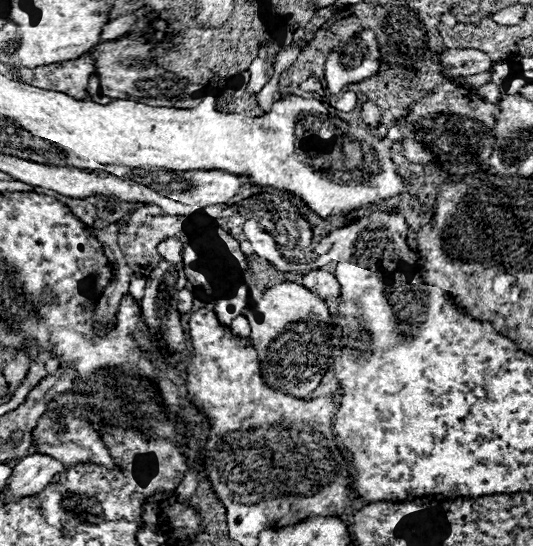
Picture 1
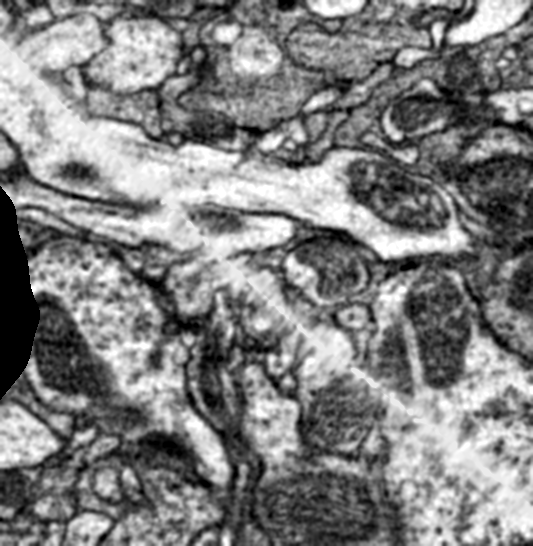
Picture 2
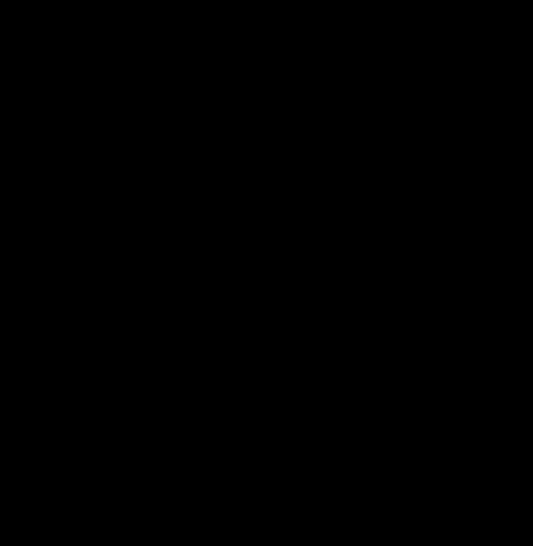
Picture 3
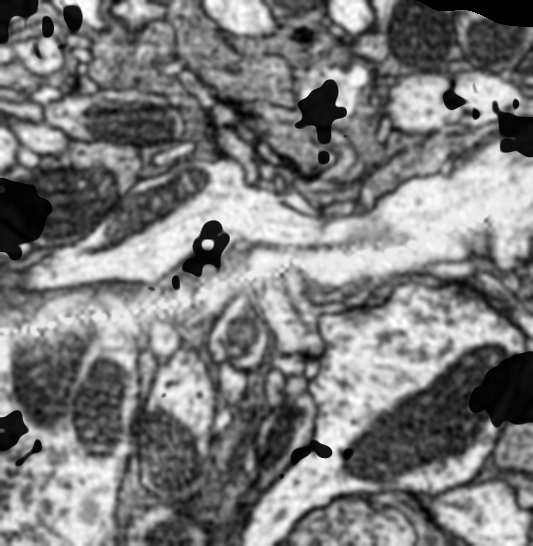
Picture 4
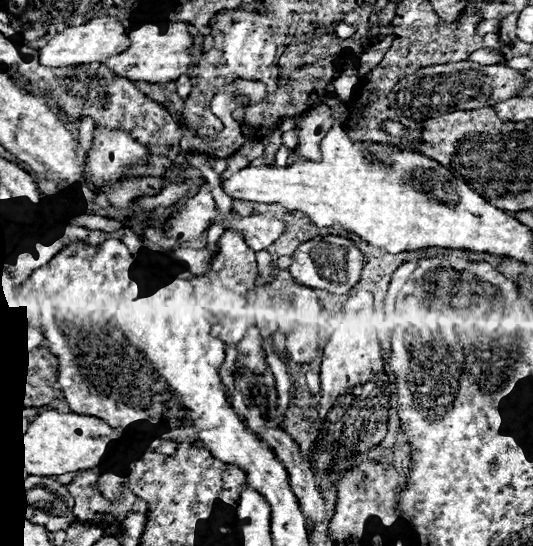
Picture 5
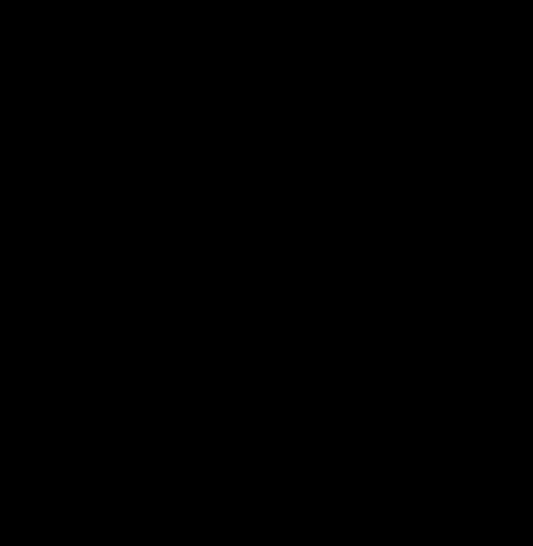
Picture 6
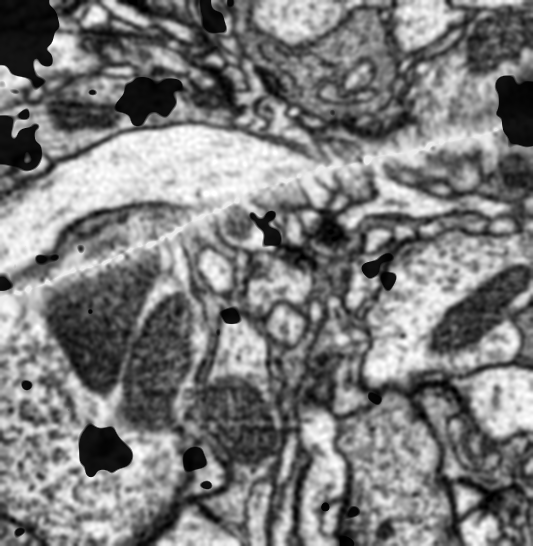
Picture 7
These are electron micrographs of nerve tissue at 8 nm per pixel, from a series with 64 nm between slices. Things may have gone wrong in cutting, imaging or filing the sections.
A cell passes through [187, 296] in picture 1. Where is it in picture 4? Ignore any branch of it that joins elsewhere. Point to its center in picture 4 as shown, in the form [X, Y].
[274, 380]

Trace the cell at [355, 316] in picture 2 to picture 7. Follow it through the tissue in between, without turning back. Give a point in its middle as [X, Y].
[216, 272]

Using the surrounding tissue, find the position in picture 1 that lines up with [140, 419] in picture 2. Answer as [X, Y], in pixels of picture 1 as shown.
[95, 367]

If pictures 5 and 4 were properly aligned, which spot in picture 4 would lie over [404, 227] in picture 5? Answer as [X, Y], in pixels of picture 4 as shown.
[140, 261]

